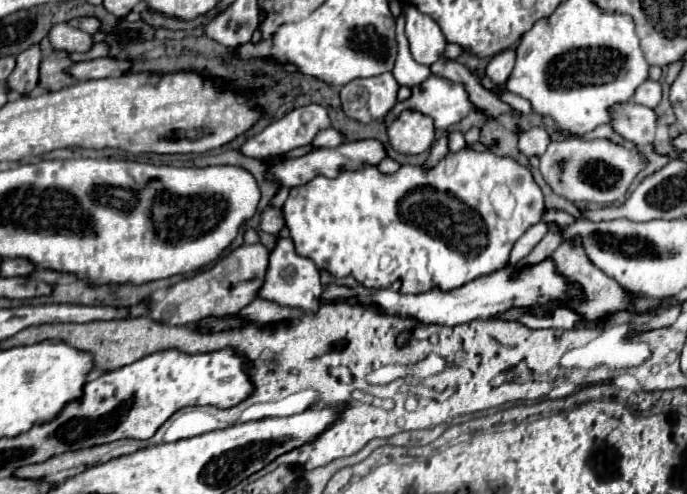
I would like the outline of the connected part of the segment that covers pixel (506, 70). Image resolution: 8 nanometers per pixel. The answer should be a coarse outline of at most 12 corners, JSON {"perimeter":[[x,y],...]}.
{"perimeter":[[515,50],[499,52],[485,74],[495,84],[505,84],[515,64]]}

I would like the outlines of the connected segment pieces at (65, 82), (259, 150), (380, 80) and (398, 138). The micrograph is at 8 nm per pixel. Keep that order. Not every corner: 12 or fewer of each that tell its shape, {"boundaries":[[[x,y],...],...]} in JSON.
{"boundaries":[[[67,52],[41,60],[39,86],[61,90],[73,82]],[[319,104],[297,108],[247,138],[239,152],[267,158],[307,146],[329,128]],[[391,72],[357,78],[339,92],[357,122],[383,118],[397,102]],[[405,110],[387,130],[393,150],[421,154],[435,140],[433,120]]]}

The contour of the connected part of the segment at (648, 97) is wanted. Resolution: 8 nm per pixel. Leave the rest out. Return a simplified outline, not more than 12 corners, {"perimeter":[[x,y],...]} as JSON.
{"perimeter":[[645,80],[631,100],[655,108],[661,102],[661,84]]}

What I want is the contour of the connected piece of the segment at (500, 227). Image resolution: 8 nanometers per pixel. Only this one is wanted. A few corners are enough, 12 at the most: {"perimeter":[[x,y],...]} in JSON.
{"perimeter":[[449,152],[291,188],[299,256],[401,292],[497,272],[545,202]]}

